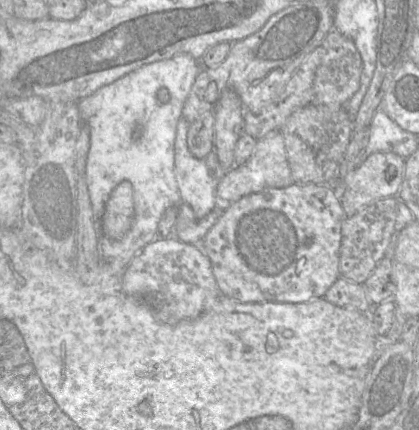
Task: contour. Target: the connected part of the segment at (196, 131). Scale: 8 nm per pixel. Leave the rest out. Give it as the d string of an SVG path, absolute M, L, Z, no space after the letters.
M205 112L190 124L187 146L197 159L206 157L214 149L214 112Z

